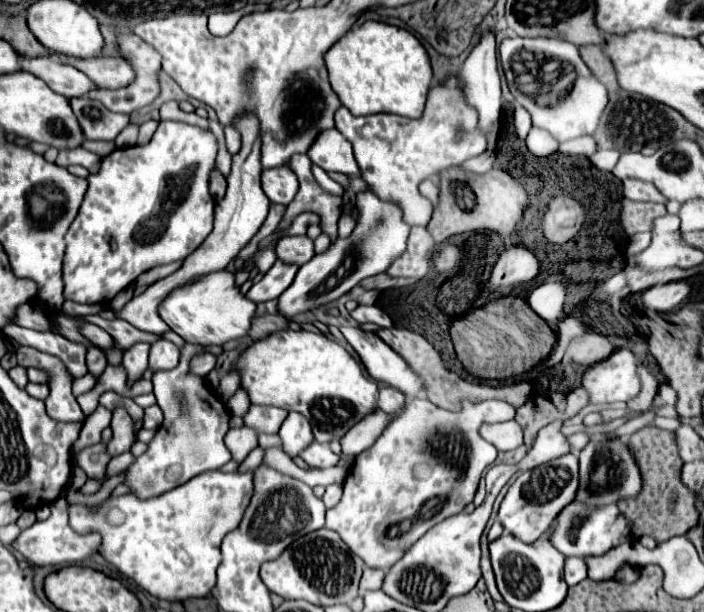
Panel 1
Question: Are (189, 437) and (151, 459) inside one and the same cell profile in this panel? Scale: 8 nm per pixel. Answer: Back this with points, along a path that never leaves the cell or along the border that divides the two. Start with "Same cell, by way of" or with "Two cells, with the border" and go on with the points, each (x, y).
Same cell, by way of (159, 459)

